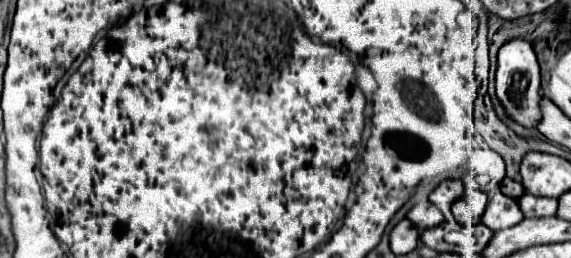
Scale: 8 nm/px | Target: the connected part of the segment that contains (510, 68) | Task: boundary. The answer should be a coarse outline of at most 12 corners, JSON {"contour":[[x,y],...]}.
{"contour":[[528,40],[498,52],[496,96],[522,126],[540,120],[540,66]]}

